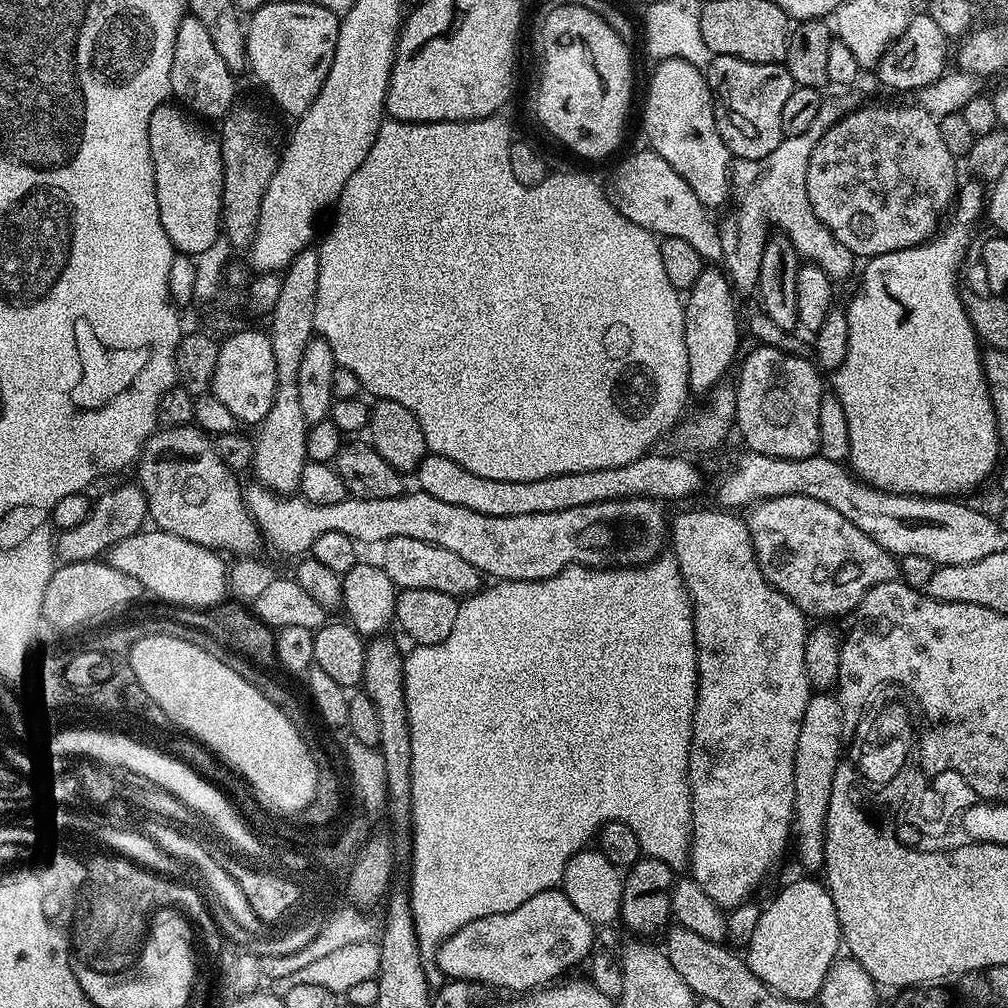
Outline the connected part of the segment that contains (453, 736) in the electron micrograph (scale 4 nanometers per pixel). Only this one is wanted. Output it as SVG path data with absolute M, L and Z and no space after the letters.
M664 554L664 555L661 555L661 556L660 556L660 557L659 557L659 558L657 558L657 559L655 559L655 560L653 560L653 561L652 561L652 563L651 563L651 564L645 564L645 565L643 565L643 566L641 566L641 567L638 567L638 568L618 568L618 567L615 567L615 566L605 566L605 567L603 567L603 568L601 568L601 569L599 569L599 570L597 570L597 569L595 569L595 568L585 568L585 567L583 567L583 566L573 566L573 567L571 567L571 568L569 568L569 569L567 569L567 570L565 570L565 571L562 571L562 572L560 572L560 573L558 573L558 574L557 574L557 575L556 575L556 576L551 576L551 577L550 577L550 578L546 578L546 579L545 579L545 580L506 580L506 581L503 581L503 582L496 582L496 583L493 583L493 585L494 585L494 586L493 586L493 588L488 588L488 587L485 587L485 588L484 588L484 589L483 589L483 590L481 590L481 591L478 591L478 592L476 592L476 593L475 593L475 594L473 594L473 596L470 596L470 597L467 597L467 598L464 598L464 599L461 599L461 600L460 600L460 609L459 609L459 610L458 610L458 618L454 618L454 630L450 630L450 638L446 638L446 639L445 639L445 640L443 640L443 642L442 642L442 643L440 643L440 644L426 644L426 645L423 645L423 646L416 646L416 647L413 647L413 648L412 648L412 649L411 649L411 650L412 650L412 651L413 651L413 652L412 652L412 653L410 653L410 654L409 654L409 653L407 653L407 654L406 654L406 655L405 655L405 659L404 659L404 678L403 678L403 688L404 688L404 697L405 697L405 698L406 698L406 706L407 706L407 718L408 718L408 725L409 725L409 726L410 726L410 754L411 754L411 755L412 755L412 827L411 827L411 829L410 829L410 831L411 831L411 833L412 833L412 847L411 847L411 849L410 849L410 861L411 861L411 860L412 860L412 892L411 892L411 891L410 891L410 903L411 903L411 905L412 905L412 917L413 917L413 918L414 918L414 926L415 926L415 927L416 927L416 937L417 937L417 938L418 938L418 942L419 942L419 943L420 943L420 954L421 954L421 956L423 956L423 957L425 957L425 958L432 958L432 957L435 957L435 955L436 955L436 952L437 952L437 950L439 950L439 948L440 948L440 944L441 944L441 942L443 942L443 940L445 940L445 938L447 938L447 936L449 936L449 935L450 935L450 934L454 934L454 933L455 933L455 932L457 932L457 931L458 931L458 930L462 930L462 926L466 926L466 925L467 925L467 924L469 924L469 923L470 923L470 922L474 922L474 921L475 921L475 920L477 920L477 919L478 919L478 918L486 918L486 917L487 917L487 916L489 916L489 915L490 915L490 914L502 914L502 913L503 913L503 912L509 912L509 911L510 911L510 910L514 910L514 909L515 909L515 908L517 908L517 907L518 907L518 906L522 906L522 902L526 902L526 898L534 898L534 894L535 894L535 893L536 893L536 891L537 891L537 889L536 889L536 888L535 888L535 887L532 887L532 886L530 886L530 887L529 887L529 888L516 888L516 880L544 880L544 881L540 881L540 882L560 882L560 881L561 881L561 880L562 880L562 878L563 878L563 871L564 871L564 870L566 870L566 864L567 864L567 862L569 862L569 861L570 861L570 858L571 858L571 856L572 856L572 855L574 855L574 854L575 854L575 853L576 853L576 852L579 852L579 851L580 851L580 850L581 850L581 849L583 849L583 848L584 848L584 847L585 847L585 845L587 845L587 844L588 844L588 843L589 843L589 842L587 842L587 840L588 840L588 839L590 839L590 838L591 838L591 836L592 836L592 839L593 839L593 837L595 837L595 836L596 836L596 835L597 835L597 833L599 833L599 831L600 831L600 828L601 828L601 827L602 827L602 826L603 826L603 825L604 825L604 824L605 824L605 823L606 823L606 822L610 822L610 821L611 821L611 820L614 820L614 821L620 821L620 822L622 822L622 823L623 823L623 824L624 824L624 825L626 825L626 826L628 826L628 827L629 827L629 828L630 828L630 830L632 830L632 831L633 831L633 833L634 833L634 836L635 836L635 838L637 838L637 840L638 840L638 842L639 842L639 843L640 843L640 851L641 851L641 853L643 853L643 855L646 855L646 856L653 856L653 857L654 857L654 858L658 858L658 859L659 859L659 860L661 860L661 861L662 861L662 862L666 862L666 863L667 863L667 864L669 864L669 866L671 866L671 868L672 868L672 869L673 869L673 870L676 870L676 869L679 869L679 864L680 864L680 863L682 863L682 862L683 862L683 863L685 863L685 860L686 860L686 857L687 857L687 855L688 855L688 849L689 849L689 847L690 847L690 837L691 837L691 835L692 835L692 801L691 801L691 792L690 792L690 790L689 790L689 784L688 784L688 780L687 780L687 775L688 775L688 758L689 758L689 748L690 748L690 746L691 746L691 745L692 745L692 715L693 715L693 714L694 714L694 710L695 710L695 709L696 709L696 684L697 684L697 682L699 682L699 681L700 681L700 679L699 679L699 678L698 678L698 670L697 670L697 669L696 669L696 635L695 635L695 634L694 634L694 622L693 622L693 621L692 621L692 602L691 602L691 600L689 600L689 599L688 599L688 590L687 590L687 588L685 588L685 586L684 586L684 579L683 579L683 578L681 578L681 576L680 576L680 567L678 567L678 566L677 566L677 564L676 564L676 562L675 562L675 559L673 559L673 557L672 557L672 556L671 556L671 555L668 555L668 554Z

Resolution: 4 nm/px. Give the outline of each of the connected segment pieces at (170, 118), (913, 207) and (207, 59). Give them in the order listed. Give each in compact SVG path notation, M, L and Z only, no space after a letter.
M165 102L150 114L148 127L162 230L166 230L166 238L170 238L177 253L191 258L207 250L222 235L223 156L219 143L211 140L195 122L187 111Z
M876 104L869 108L857 106L822 134L818 146L814 146L814 154L810 154L810 166L806 170L810 206L814 206L814 214L818 214L834 238L857 258L890 254L931 240L941 227L944 211L947 208L949 211L958 195L958 160L942 142L939 119L912 104L888 104L885 108Z
M185 15L178 26L174 42L174 62L170 66L171 95L177 96L175 99L189 113L197 117L209 116L210 119L219 121L227 116L237 103L236 80L237 77L226 66L226 62L222 62L206 26L202 26L197 16Z

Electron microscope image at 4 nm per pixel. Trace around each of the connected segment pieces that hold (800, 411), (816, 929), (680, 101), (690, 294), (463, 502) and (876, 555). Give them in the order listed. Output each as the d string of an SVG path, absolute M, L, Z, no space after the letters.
M756 346L756 349L749 354L748 357L743 360L739 365L740 368L740 381L734 384L736 389L736 423L735 427L740 428L740 436L745 440L747 447L754 452L760 452L763 456L777 456L778 458L790 458L791 460L797 460L798 458L810 458L811 456L817 455L820 451L818 446L818 402L822 402L826 391L826 384L820 381L822 372L819 367L811 359L808 360L804 356L795 356L792 352L783 352L785 349L780 346Z
M796 880L786 885L768 905L765 903L746 946L750 970L779 996L815 1001L826 974L842 952L840 923L832 895L817 880Z
M682 58L662 60L655 67L648 80L648 93L644 96L644 136L648 139L647 147L666 158L666 162L670 162L670 166L674 166L674 170L678 170L678 174L682 174L682 178L690 182L690 190L698 194L698 198L707 208L717 210L716 208L729 201L732 173L730 153L718 134L707 75L697 65Z
M716 266L705 267L704 272L698 274L698 282L694 282L694 286L687 289L684 300L684 333L688 359L688 387L693 393L711 393L712 389L723 381L720 379L727 374L728 367L732 363L733 365L737 363L736 351L740 348L740 320L736 317L736 300L732 297L732 291L734 288L727 275Z
M435 454L425 455L424 461L416 468L414 479L417 480L419 491L430 494L430 498L439 498L442 502L450 502L450 506L462 506L466 510L474 510L478 514L486 514L494 518L514 518L522 514L554 514L562 510L574 510L574 506L586 506L594 502L606 502L607 500L623 500L629 496L646 496L661 502L669 502L668 500L684 500L687 496L692 496L700 487L703 486L704 480L700 477L700 468L696 464L691 464L688 460L683 460L680 456L652 456L653 454L646 454L642 458L638 458L634 462L630 462L626 466L618 466L617 468L607 468L606 470L586 470L585 472L563 472L557 476L550 478L538 478L534 482L502 482L498 478L482 478L478 474L470 474L470 470L466 470L466 466L458 466L458 462L450 462L450 458L445 456L438 456Z
M779 496L759 501L747 509L746 523L762 574L779 592L789 596L803 610L805 617L855 613L864 593L885 580L897 579L897 557L879 548L869 536L858 530L858 526L842 518L842 514L826 506L826 502L818 502L818 498Z

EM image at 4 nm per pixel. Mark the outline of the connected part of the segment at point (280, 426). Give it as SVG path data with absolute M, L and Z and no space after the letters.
M276 372L276 393L274 406L258 426L260 432L254 436L251 471L256 471L255 479L265 484L272 492L292 494L299 489L302 470L309 463L306 454L306 434L309 423L302 416L298 402L298 388L292 388L292 372Z

